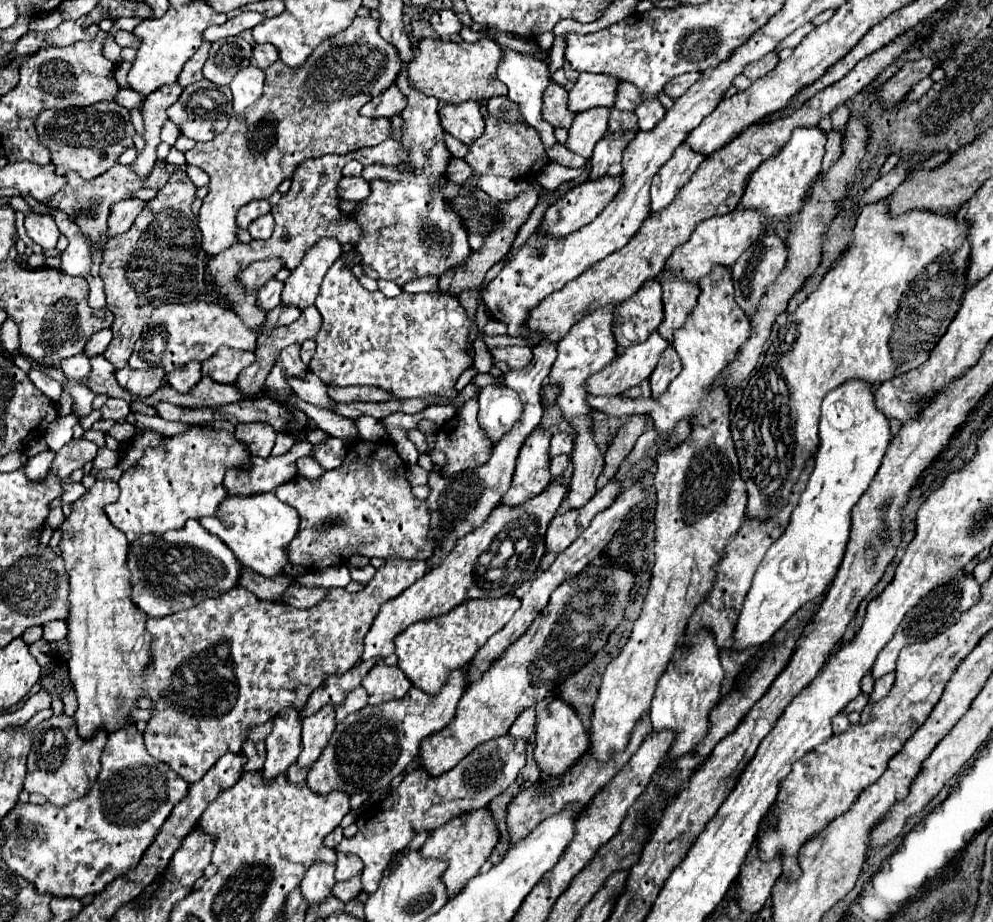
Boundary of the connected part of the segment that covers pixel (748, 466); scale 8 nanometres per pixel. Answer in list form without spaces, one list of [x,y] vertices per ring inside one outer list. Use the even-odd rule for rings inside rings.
[[[879,201],[861,207],[853,233],[855,241],[843,253],[839,263],[829,269],[819,287],[793,313],[789,313],[787,323],[779,327],[777,339],[773,339],[761,369],[743,389],[741,403],[731,421],[739,473],[749,495],[745,509],[747,519],[765,523],[787,505],[793,483],[803,471],[807,459],[817,451],[819,411],[825,395],[851,379],[877,385],[917,369],[929,359],[929,353],[943,337],[961,305],[965,291],[963,275],[969,257],[965,223],[957,223],[951,215],[921,209],[891,217],[887,205]],[[775,383],[787,385],[787,397],[781,397],[781,393],[775,391]]]

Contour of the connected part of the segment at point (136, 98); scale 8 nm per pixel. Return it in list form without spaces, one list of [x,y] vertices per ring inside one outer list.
[[[119,89],[117,103],[123,105],[125,109],[141,109],[143,97],[141,95],[135,95],[135,91],[131,91],[131,89]]]

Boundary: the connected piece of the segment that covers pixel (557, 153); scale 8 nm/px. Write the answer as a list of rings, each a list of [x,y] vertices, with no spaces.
[[[555,143],[555,147],[549,147],[547,157],[549,161],[565,165],[565,167],[583,167],[587,163],[587,159],[583,159],[581,155],[575,155],[573,151],[567,151],[567,147],[561,143]]]

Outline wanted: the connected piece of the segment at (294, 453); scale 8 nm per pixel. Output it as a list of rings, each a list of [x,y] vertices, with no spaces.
[[[303,441],[303,443],[295,443],[281,457],[267,457],[267,459],[251,457],[251,471],[229,469],[223,479],[227,497],[235,497],[235,495],[251,497],[251,495],[275,491],[275,487],[291,481],[297,475],[295,461],[311,455],[311,451],[313,445]]]

